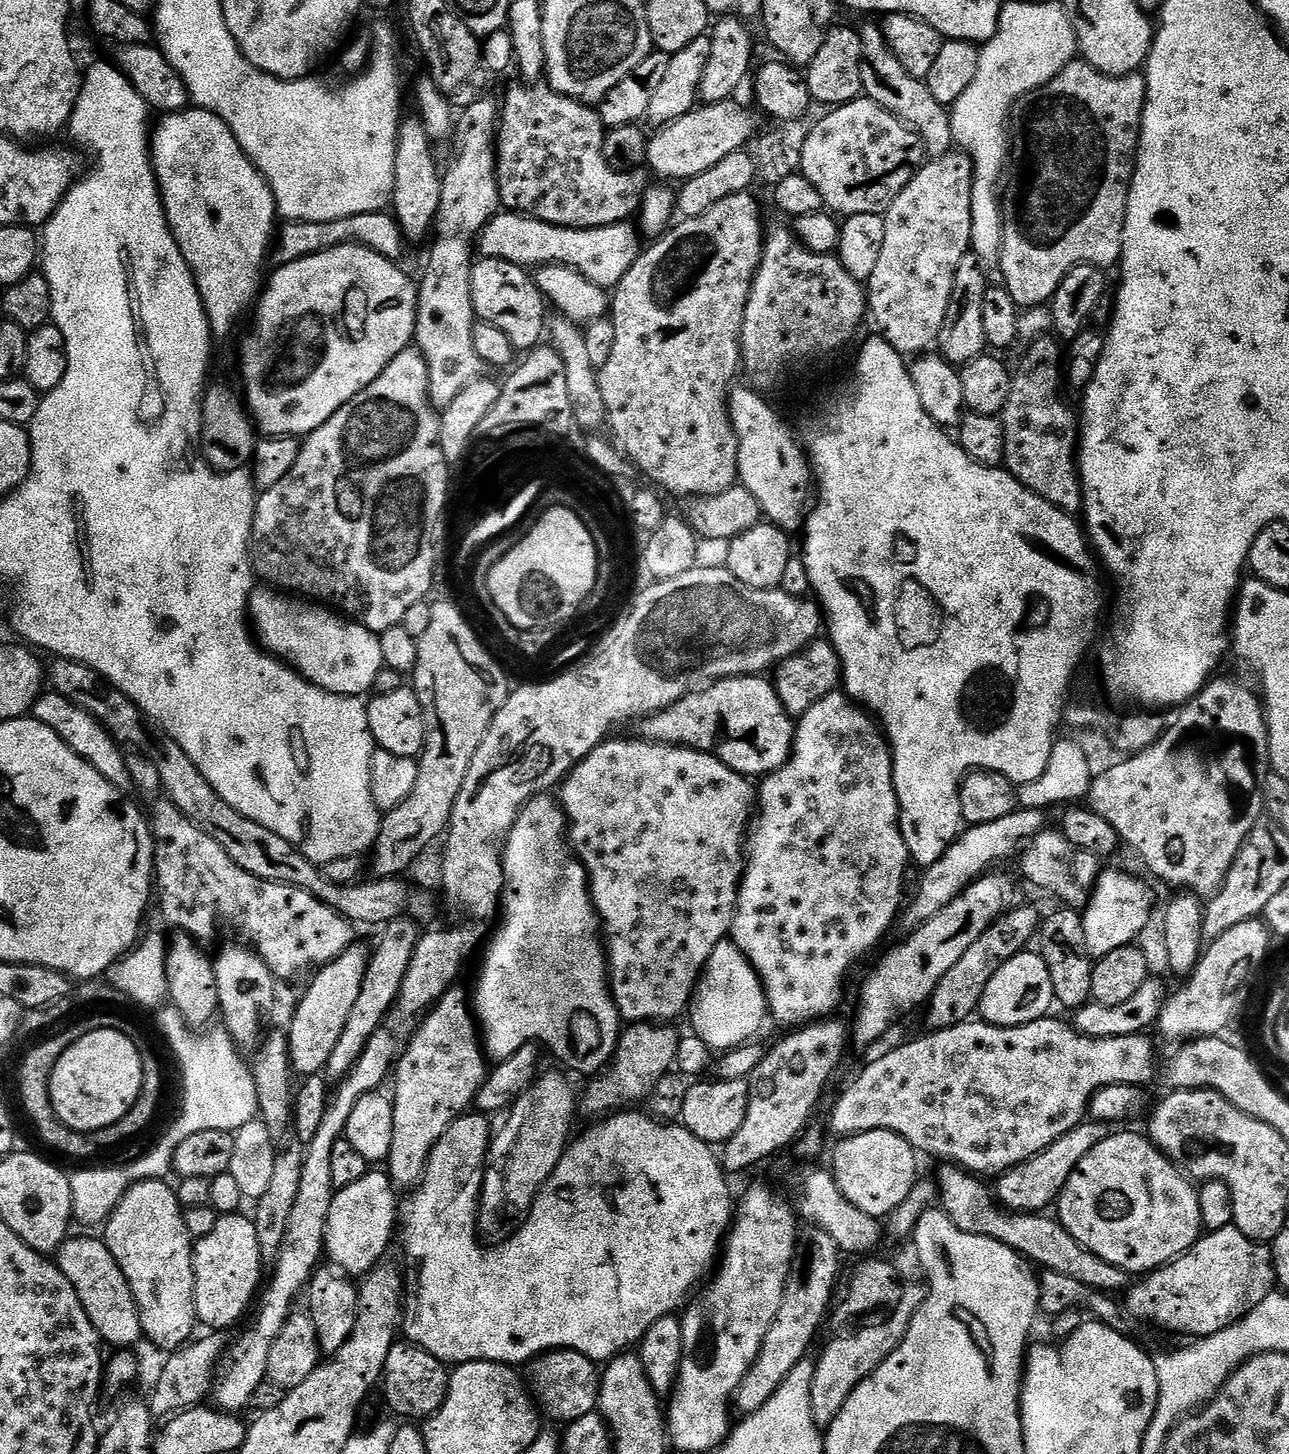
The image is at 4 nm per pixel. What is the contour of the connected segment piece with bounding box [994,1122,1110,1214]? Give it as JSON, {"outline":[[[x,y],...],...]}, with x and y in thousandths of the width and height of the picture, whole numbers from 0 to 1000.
{"outline":[[[842,772],[833,774],[833,777],[824,780],[824,783],[811,788],[811,791],[808,791],[802,796],[778,807],[772,812],[773,817],[771,814],[772,825],[784,834],[809,834],[813,832],[810,831],[815,830],[815,828],[817,830],[822,826],[822,819],[827,816],[836,799],[839,799],[839,796],[843,796],[843,794],[846,794],[846,791],[849,791],[849,788],[852,788],[852,785],[857,784],[860,781],[861,781],[861,776],[859,773]]]}

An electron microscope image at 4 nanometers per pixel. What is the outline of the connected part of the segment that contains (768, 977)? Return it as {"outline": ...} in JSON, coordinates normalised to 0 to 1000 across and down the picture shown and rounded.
{"outline":[[[649,475],[638,480],[638,483],[631,483],[631,486],[628,486],[628,488],[625,488],[625,491],[620,493],[617,499],[618,507],[614,508],[613,521],[604,530],[592,534],[588,539],[588,561],[582,572],[582,583],[579,586],[577,603],[574,605],[566,642],[568,649],[576,653],[583,666],[590,671],[598,701],[609,704],[611,708],[620,708],[648,697],[645,695],[651,692],[655,685],[655,673],[658,668],[663,664],[664,660],[678,654],[686,640],[696,635],[700,624],[698,613],[701,611],[701,599],[706,597],[704,583],[698,570],[698,552],[695,548],[692,532],[692,516],[677,493],[670,486],[662,483],[654,475]]]}

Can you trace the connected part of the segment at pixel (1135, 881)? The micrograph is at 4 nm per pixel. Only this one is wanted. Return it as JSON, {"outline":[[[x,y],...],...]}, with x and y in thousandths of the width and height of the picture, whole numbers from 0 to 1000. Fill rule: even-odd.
{"outline":[[[857,596],[850,605],[849,611],[846,611],[843,624],[840,625],[841,644],[843,645],[845,658],[853,659],[861,656],[861,653],[867,653],[870,651],[878,649],[881,644],[891,635],[894,630],[894,616],[891,611],[881,602],[875,600],[868,600],[866,597]]]}

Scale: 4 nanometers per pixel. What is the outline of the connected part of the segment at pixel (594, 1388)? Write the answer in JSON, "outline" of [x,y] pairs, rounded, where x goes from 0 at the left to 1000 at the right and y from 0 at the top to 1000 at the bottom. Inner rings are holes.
{"outline":[[[431,928],[417,933],[407,940],[407,953],[420,973],[440,981],[462,970],[465,966],[465,944],[463,939],[444,928]]]}

